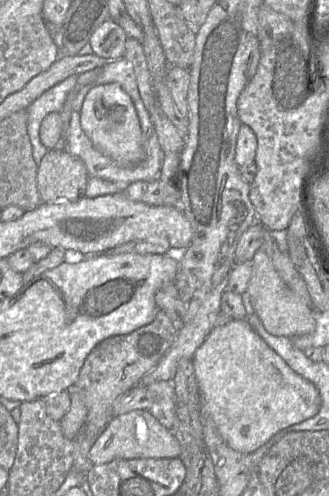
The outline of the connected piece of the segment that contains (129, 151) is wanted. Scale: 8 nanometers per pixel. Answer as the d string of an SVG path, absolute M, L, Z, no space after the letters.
M118 83L96 85L90 89L80 115L83 131L102 154L123 166L144 160L144 139L137 111L130 96Z

